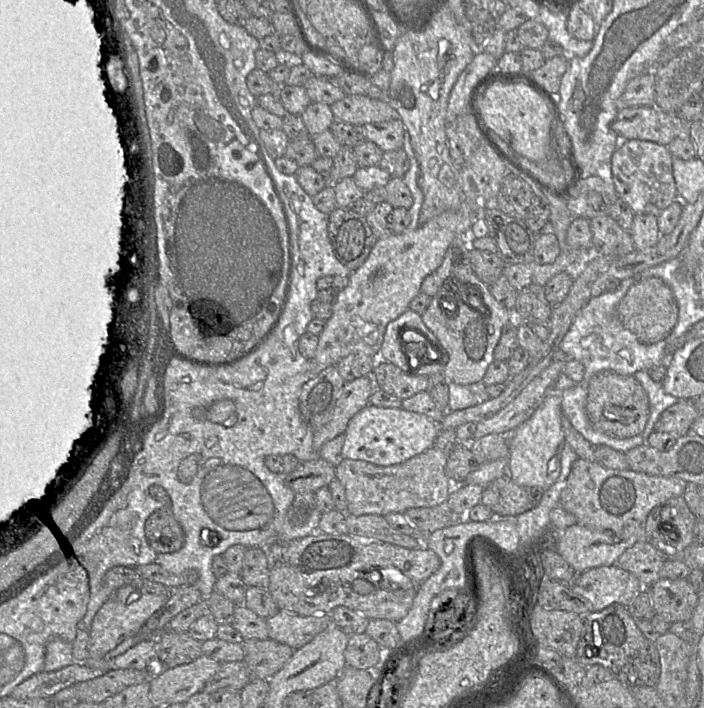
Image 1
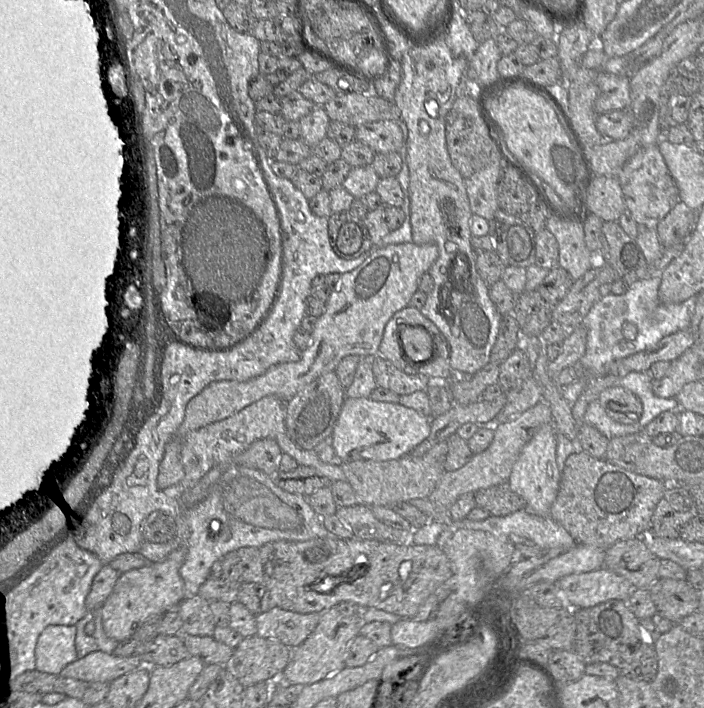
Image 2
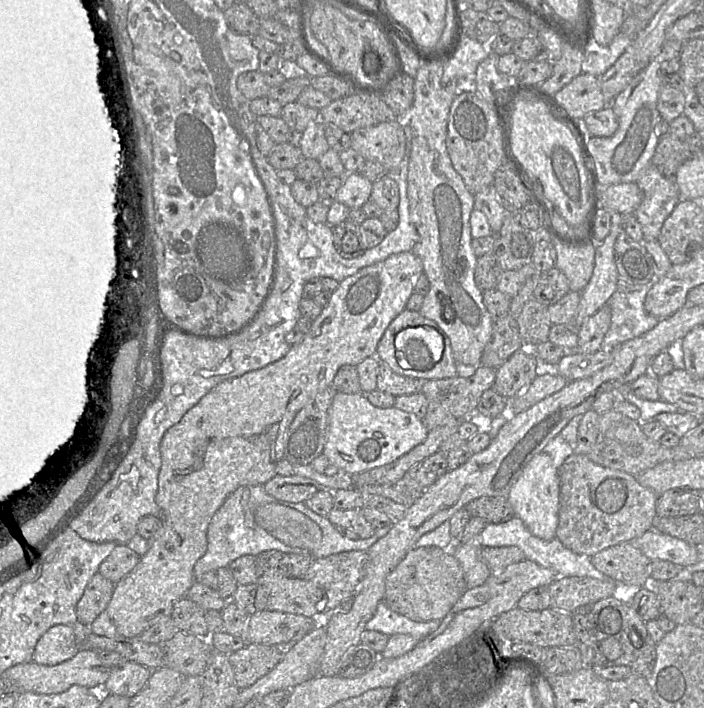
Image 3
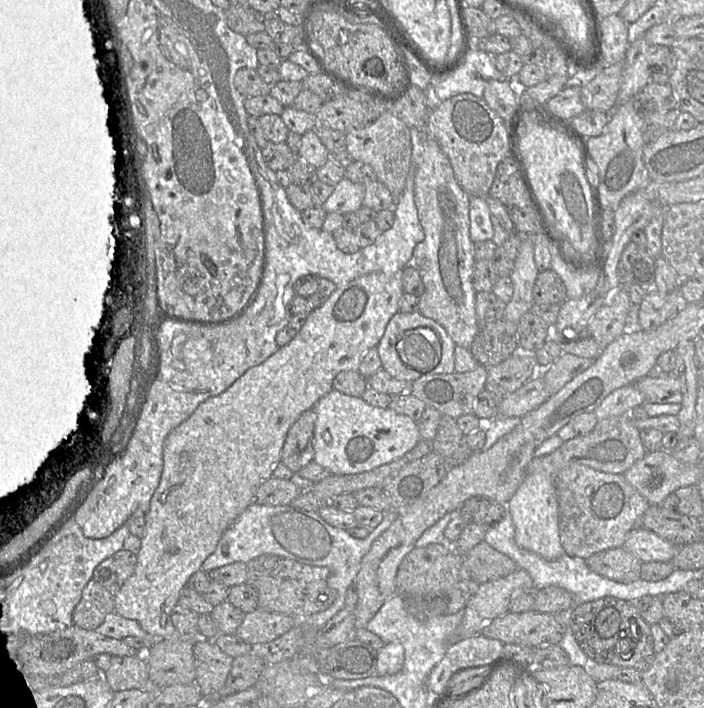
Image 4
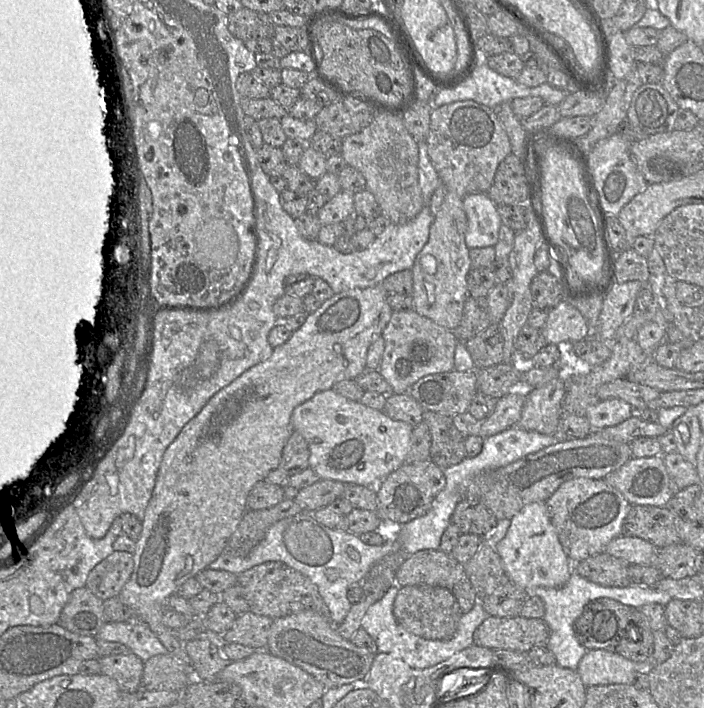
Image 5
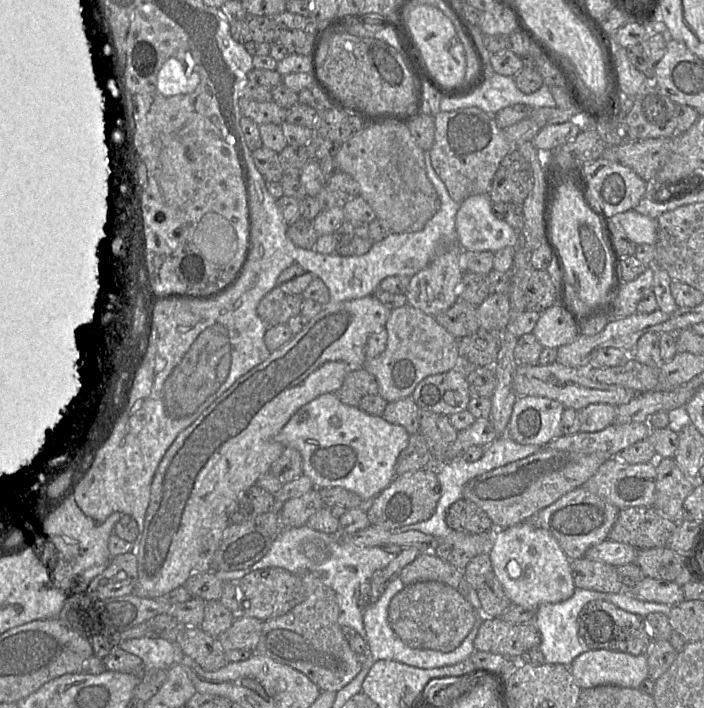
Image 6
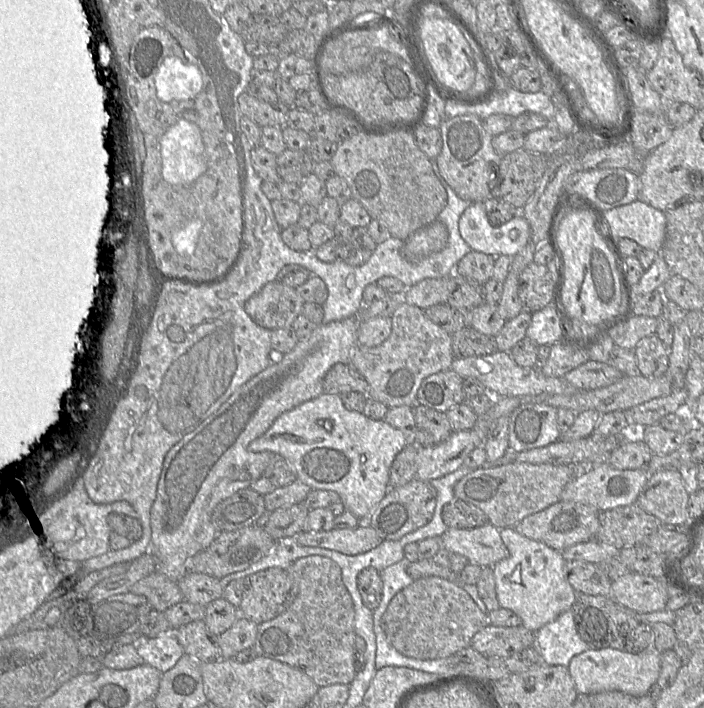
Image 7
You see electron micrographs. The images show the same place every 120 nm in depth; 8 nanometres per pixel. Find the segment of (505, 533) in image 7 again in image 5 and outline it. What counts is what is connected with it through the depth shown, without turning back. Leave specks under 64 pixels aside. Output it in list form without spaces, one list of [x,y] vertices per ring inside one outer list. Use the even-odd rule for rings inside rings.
[[[546,502],[523,507],[511,518],[505,537],[495,546],[508,579],[524,589],[563,586],[573,572],[573,563],[565,554],[555,527],[549,518]]]

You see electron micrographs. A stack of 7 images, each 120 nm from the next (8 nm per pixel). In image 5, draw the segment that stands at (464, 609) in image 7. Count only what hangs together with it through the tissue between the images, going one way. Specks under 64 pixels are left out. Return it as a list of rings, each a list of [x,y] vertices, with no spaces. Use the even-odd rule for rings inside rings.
[[[408,585],[399,588],[393,603],[397,622],[407,631],[428,640],[448,640],[454,636],[463,615],[456,597],[439,586]]]

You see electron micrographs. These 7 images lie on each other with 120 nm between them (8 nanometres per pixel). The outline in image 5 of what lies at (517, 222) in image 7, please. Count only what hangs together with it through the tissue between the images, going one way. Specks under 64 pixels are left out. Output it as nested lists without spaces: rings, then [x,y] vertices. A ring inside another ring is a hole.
[[[487,193],[467,194],[462,198],[462,204],[467,218],[466,246],[469,249],[494,247],[502,225],[497,206]]]

